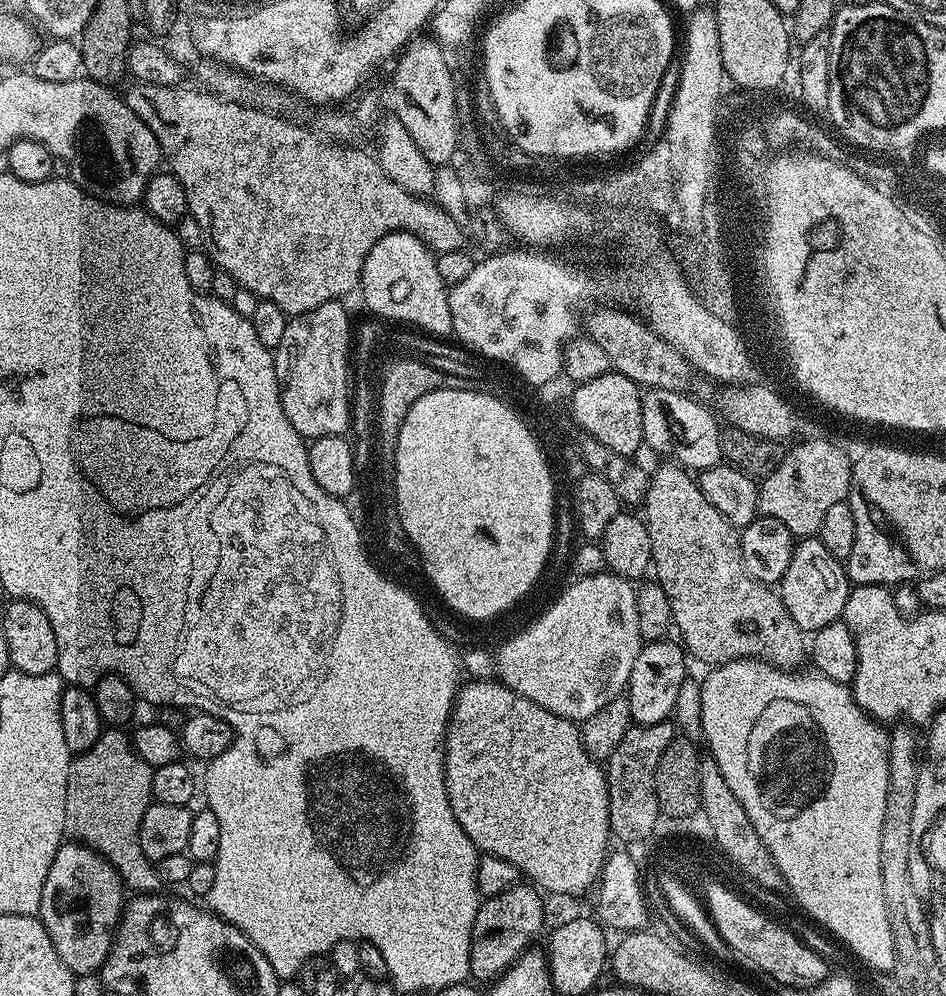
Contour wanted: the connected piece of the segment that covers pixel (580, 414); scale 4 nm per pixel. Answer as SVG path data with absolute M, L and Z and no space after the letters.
M610 370L571 389L571 419L586 436L592 436L618 454L635 457L644 444L641 395L639 384L626 378L626 374Z

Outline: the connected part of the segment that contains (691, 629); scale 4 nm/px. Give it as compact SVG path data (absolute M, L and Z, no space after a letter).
M664 462L660 469L655 473L651 473L648 482L648 491L644 495L642 501L642 519L647 524L650 534L650 546L652 547L652 564L654 572L656 570L655 579L662 586L662 590L666 594L666 598L670 602L670 610L672 611L672 623L675 631L680 631L679 639L682 641L683 647L689 653L692 652L707 666L719 666L730 662L731 660L765 660L767 664L772 664L775 668L783 668L785 670L796 670L801 667L800 664L806 660L806 636L801 632L800 628L794 622L794 618L790 618L790 610L786 610L786 606L780 600L779 591L773 590L769 585L758 582L746 570L744 559L742 558L742 550L740 549L740 532L732 523L722 514L718 514L718 510L714 510L714 506L710 506L710 502L706 502L706 494L702 494L697 477L693 475L689 469L681 468L675 462Z

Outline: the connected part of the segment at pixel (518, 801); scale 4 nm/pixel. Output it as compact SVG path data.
M499 679L472 680L465 683L456 693L456 700L452 703L452 717L448 719L448 736L444 739L444 781L454 818L458 818L462 830L466 830L466 834L481 853L506 858L506 862L510 862L537 889L545 893L553 892L556 896L580 896L587 888L588 891L595 889L610 848L608 778L605 769L588 755L584 748L581 729L573 721L558 714L550 714L550 710L542 710L542 706L522 698L517 692L501 684Z

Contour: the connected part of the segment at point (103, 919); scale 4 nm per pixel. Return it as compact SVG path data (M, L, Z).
M79 842L60 845L54 862L50 862L50 874L46 874L46 886L42 886L42 902L38 919L44 923L58 958L75 977L99 973L112 949L112 937L116 935L126 903L126 885L107 858Z

